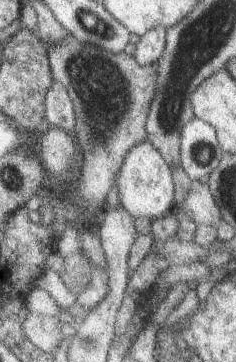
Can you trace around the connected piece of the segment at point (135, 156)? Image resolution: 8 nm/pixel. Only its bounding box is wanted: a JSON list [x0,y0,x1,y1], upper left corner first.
[114,140,174,221]

